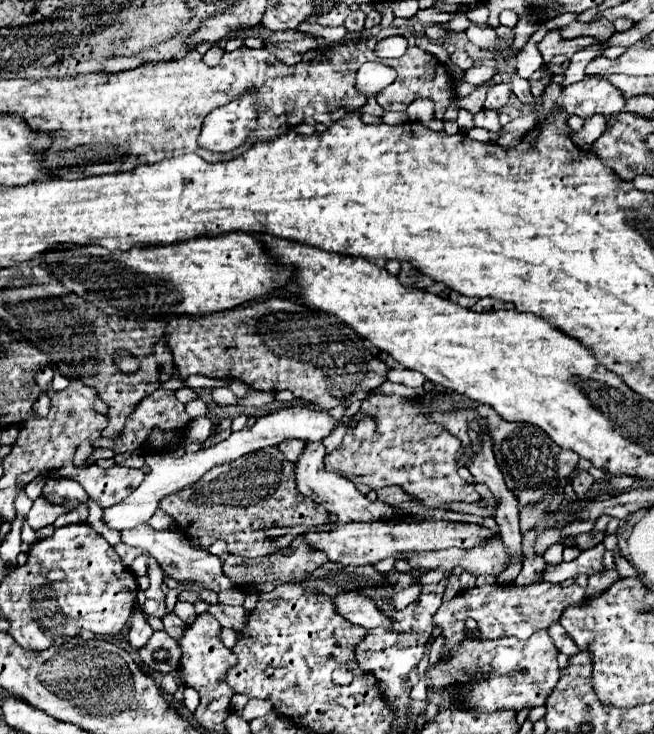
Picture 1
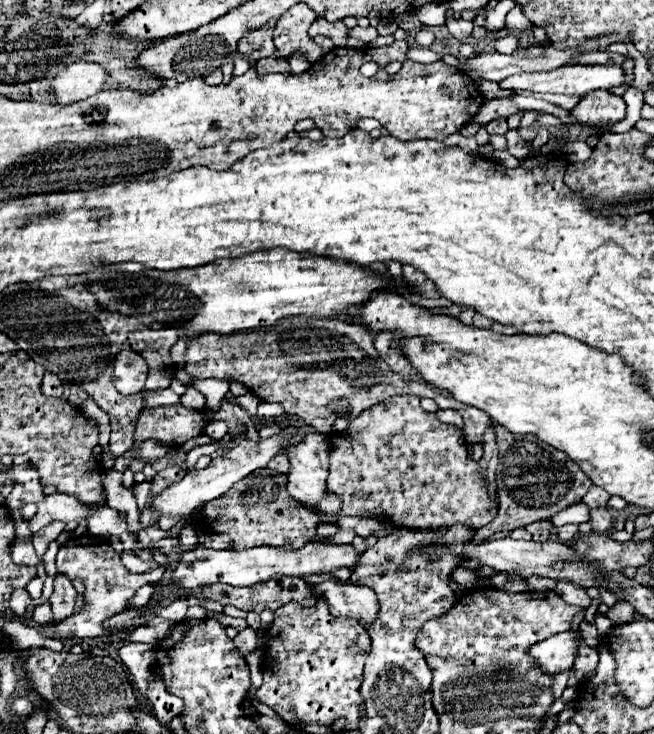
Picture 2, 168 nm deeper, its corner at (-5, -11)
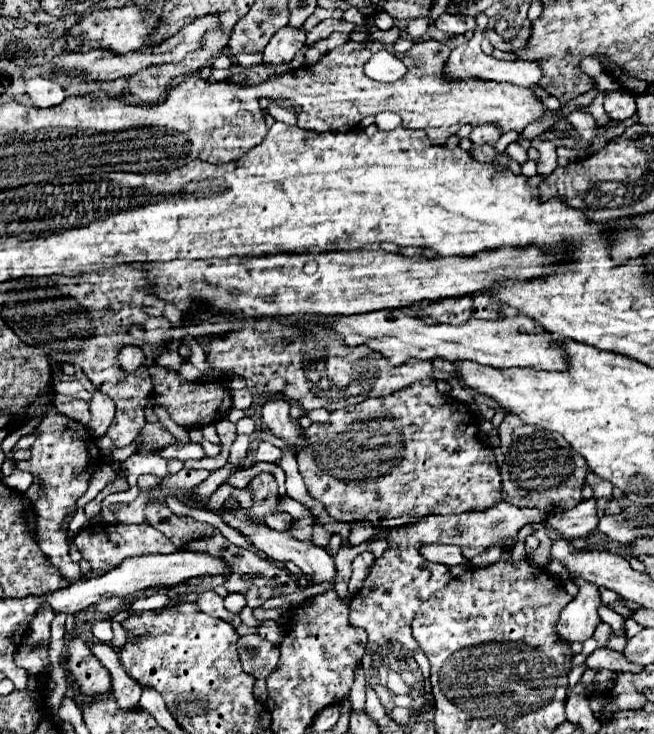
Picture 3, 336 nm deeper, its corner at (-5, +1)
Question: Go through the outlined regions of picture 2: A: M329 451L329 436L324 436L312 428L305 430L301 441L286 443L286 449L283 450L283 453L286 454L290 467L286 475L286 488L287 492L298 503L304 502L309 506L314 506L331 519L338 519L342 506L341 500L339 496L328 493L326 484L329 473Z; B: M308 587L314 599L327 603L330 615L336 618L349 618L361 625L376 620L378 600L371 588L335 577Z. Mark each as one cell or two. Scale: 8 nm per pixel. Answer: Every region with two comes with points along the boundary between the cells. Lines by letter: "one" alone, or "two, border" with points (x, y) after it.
A: one
B: one

